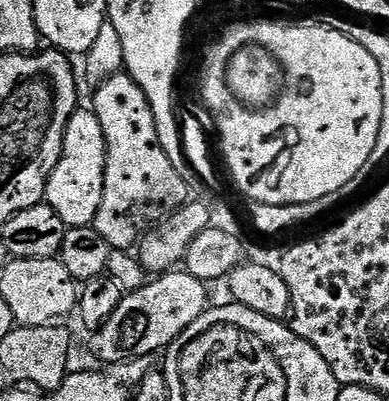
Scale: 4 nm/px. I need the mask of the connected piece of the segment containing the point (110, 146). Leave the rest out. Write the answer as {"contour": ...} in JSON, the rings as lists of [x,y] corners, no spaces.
{"contour":[[[119,72],[107,78],[93,91],[92,109],[100,120],[100,128],[104,128],[106,141],[106,175],[104,176],[104,196],[100,200],[100,208],[93,220],[93,228],[108,240],[111,251],[130,252],[142,241],[142,235],[153,230],[159,222],[163,222],[171,214],[175,214],[188,201],[188,187],[172,168],[172,160],[164,152],[160,144],[160,136],[156,132],[156,120],[152,116],[152,108],[148,104],[148,96],[132,80],[130,75]]]}

